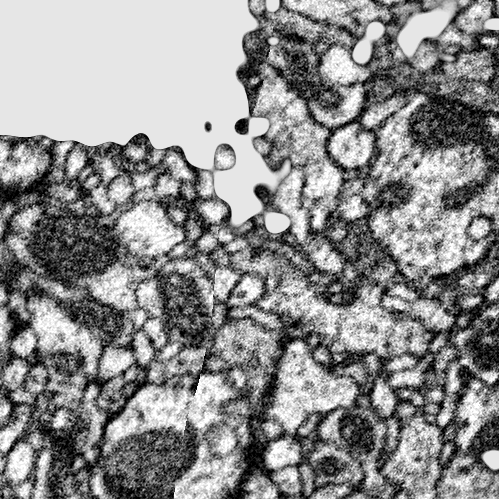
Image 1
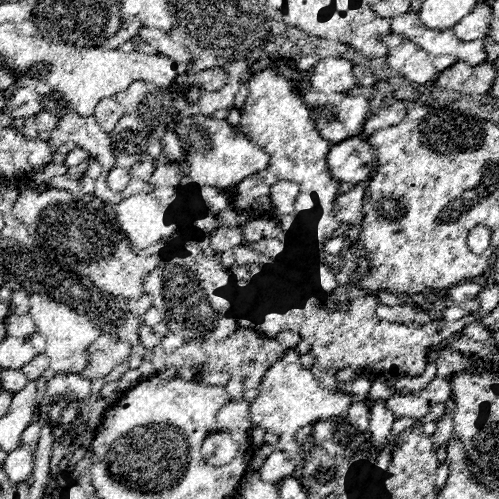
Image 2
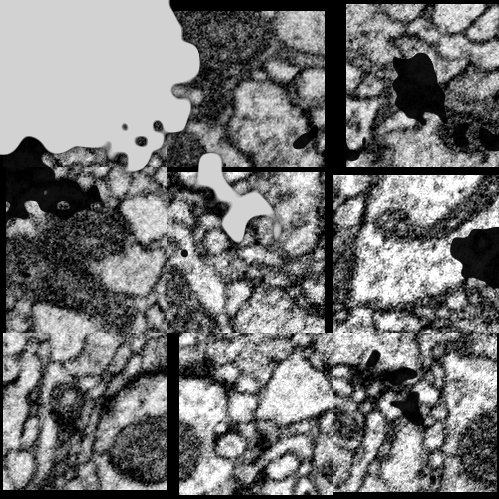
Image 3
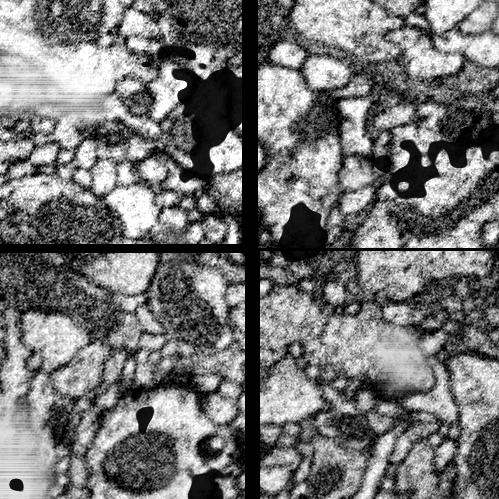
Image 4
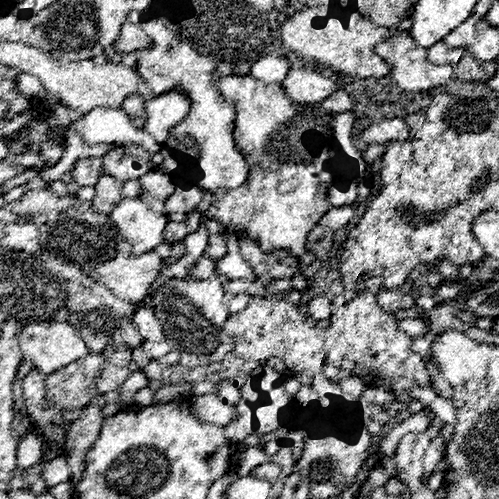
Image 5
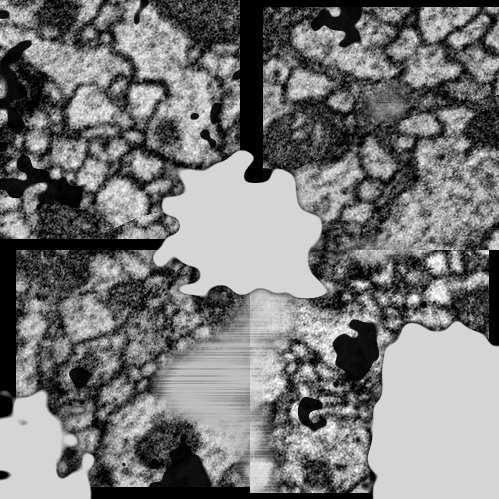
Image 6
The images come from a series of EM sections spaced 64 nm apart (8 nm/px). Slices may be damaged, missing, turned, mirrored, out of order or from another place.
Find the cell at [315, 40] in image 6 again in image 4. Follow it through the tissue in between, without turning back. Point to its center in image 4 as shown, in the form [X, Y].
[353, 23]

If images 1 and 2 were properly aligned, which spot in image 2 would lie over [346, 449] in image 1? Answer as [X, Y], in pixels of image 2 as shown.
[345, 459]

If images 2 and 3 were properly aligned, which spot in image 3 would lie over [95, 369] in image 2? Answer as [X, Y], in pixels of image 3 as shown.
[98, 360]

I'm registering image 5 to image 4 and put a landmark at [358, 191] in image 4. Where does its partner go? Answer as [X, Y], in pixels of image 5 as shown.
[345, 204]

